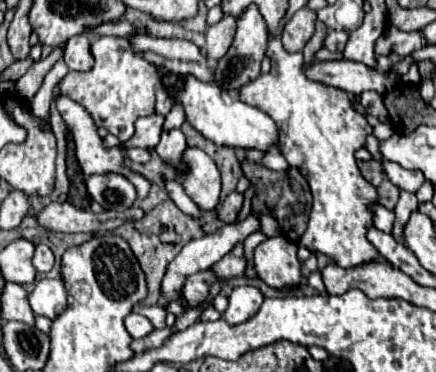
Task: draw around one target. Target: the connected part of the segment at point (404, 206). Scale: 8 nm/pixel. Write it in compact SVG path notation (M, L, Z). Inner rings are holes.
M399 191L399 201L395 207L395 227L393 227L393 237L403 243L403 225L407 223L411 211L415 211L419 207L415 193L409 191Z

